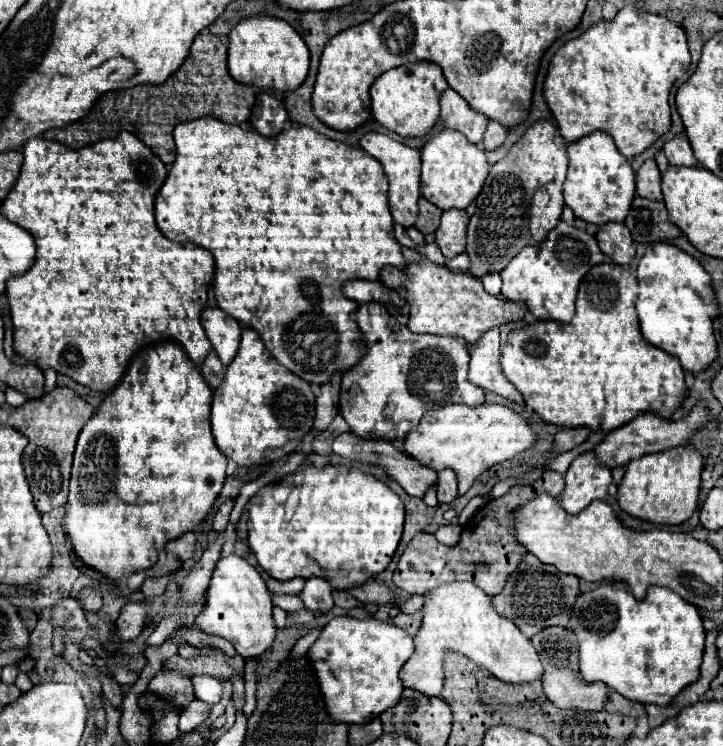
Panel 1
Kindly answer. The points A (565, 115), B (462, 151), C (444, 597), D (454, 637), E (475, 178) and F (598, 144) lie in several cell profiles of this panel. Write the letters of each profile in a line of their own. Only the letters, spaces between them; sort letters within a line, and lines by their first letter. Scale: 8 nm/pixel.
A
B E
C D
F

